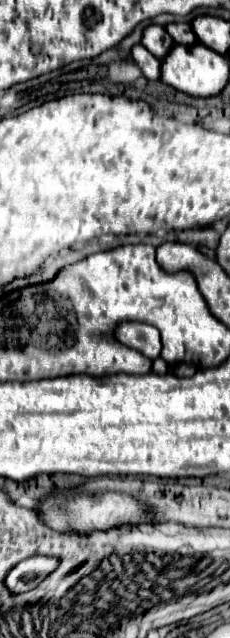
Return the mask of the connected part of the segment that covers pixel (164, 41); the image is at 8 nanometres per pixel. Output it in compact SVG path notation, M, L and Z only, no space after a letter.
M150 24L144 28L142 34L142 44L148 48L148 52L152 52L158 60L162 60L166 56L166 52L172 48L174 40L170 38L170 34L164 30L164 26L158 24Z

